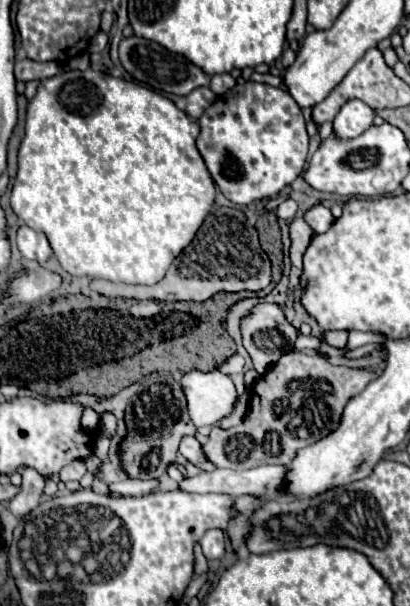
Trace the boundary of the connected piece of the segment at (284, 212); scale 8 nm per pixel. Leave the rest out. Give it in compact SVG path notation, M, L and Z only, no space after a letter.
M285 200L285 202L281 202L279 208L277 208L277 216L283 218L283 220L291 220L291 218L295 216L295 212L297 212L295 200Z

